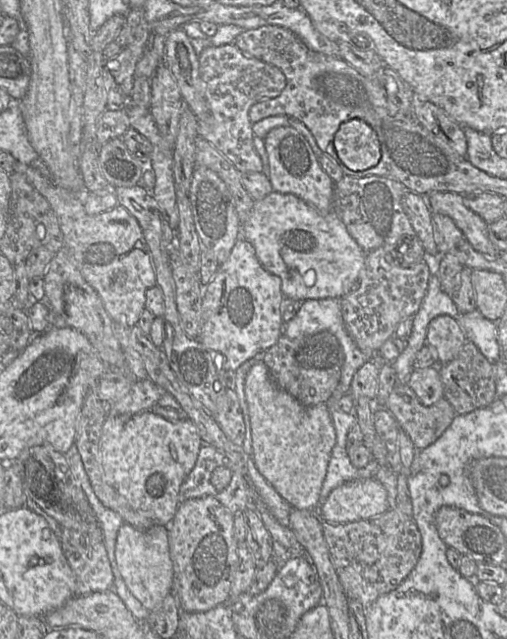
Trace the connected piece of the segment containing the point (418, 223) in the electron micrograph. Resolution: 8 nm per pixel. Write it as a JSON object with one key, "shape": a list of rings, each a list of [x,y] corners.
{"shape":[[[407,191],[403,195],[401,203],[426,254],[435,256],[439,254],[439,249],[432,220],[433,211],[425,197]]]}

